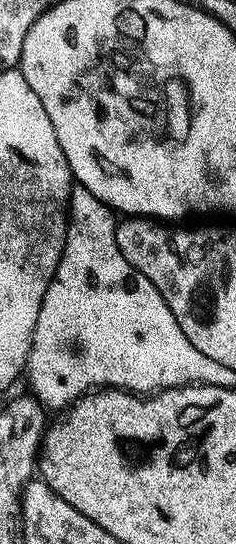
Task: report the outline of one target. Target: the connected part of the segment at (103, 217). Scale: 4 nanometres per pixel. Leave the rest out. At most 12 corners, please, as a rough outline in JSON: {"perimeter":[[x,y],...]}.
{"perimeter":[[72,191],[35,327],[47,410],[155,394],[208,367],[119,253],[116,213]]}

